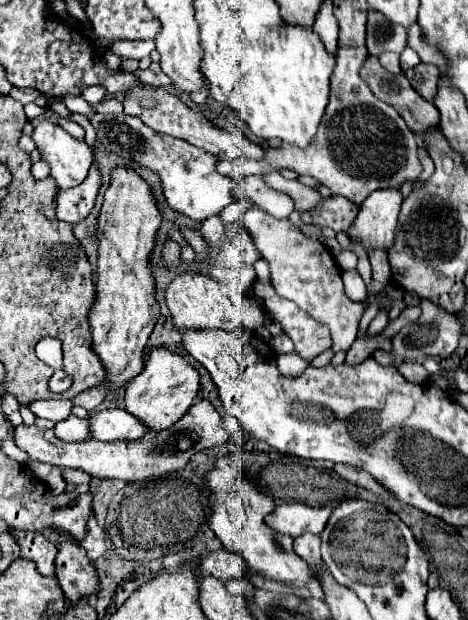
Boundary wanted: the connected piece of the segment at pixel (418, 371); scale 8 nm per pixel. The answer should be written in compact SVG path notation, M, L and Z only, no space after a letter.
M401 362L401 364L399 364L399 372L401 372L409 382L421 384L421 382L427 382L427 380L429 380L429 372L427 372L421 364L417 364L417 362Z

